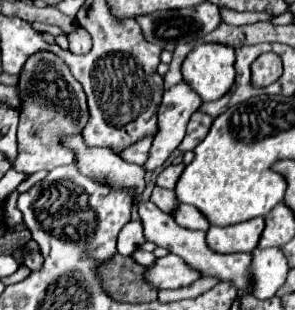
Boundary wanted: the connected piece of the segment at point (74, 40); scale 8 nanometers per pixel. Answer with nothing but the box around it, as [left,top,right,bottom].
[68,27,92,54]

